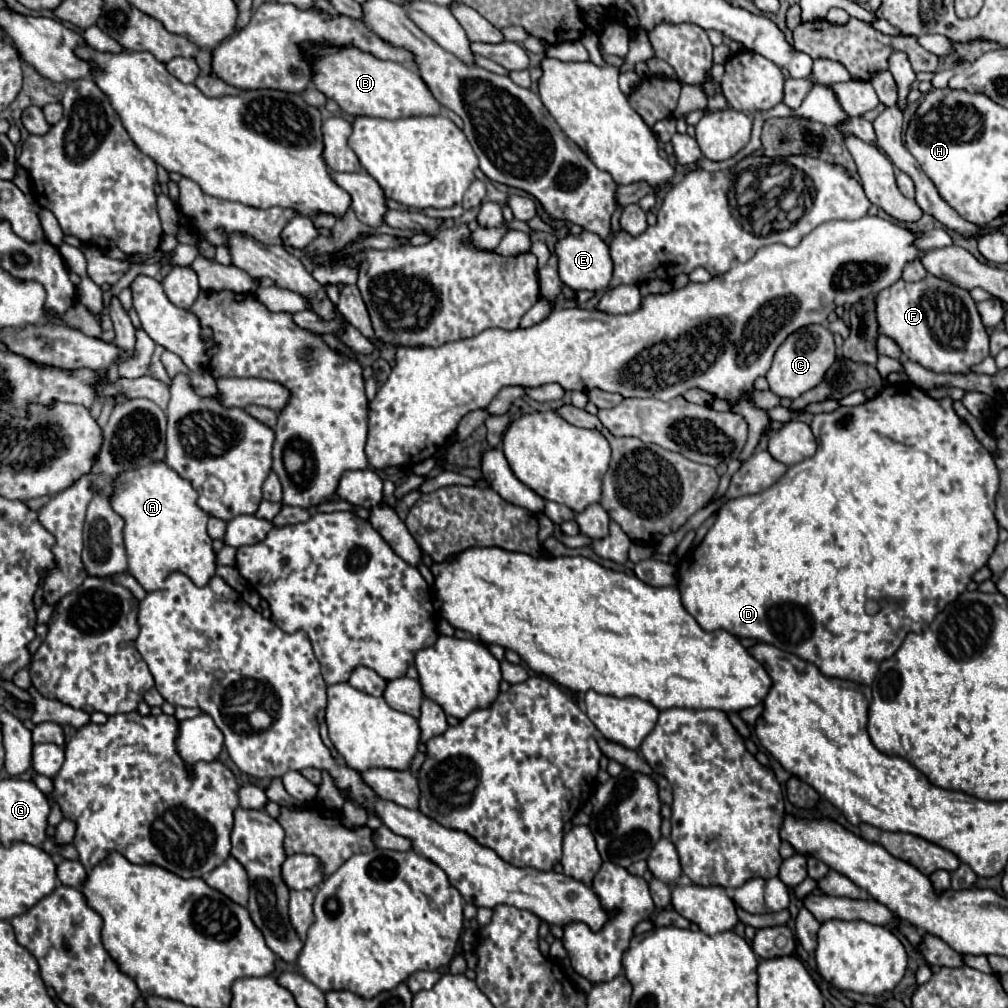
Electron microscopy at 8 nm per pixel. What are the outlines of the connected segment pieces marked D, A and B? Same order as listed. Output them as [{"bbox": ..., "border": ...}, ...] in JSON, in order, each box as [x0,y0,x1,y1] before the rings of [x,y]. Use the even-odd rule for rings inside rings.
[{"bbox":[679,383,999,685],"border":[[[893,383],[885,387],[875,399],[859,407],[839,407],[833,413],[815,415],[811,429],[817,437],[817,453],[809,459],[803,459],[787,469],[787,473],[773,483],[773,487],[737,499],[729,499],[713,527],[707,531],[701,545],[687,553],[679,563],[679,593],[683,607],[697,619],[705,631],[727,629],[737,637],[757,639],[769,643],[781,651],[789,651],[821,669],[823,675],[853,679],[855,683],[871,685],[877,675],[881,659],[889,659],[893,651],[903,643],[909,631],[925,631],[935,615],[965,591],[975,571],[979,571],[991,557],[997,545],[999,525],[995,521],[995,493],[997,493],[997,467],[991,453],[979,445],[973,431],[963,423],[953,407],[951,399],[935,401],[925,391],[907,385]],[[867,601],[875,601],[875,613],[867,613]]]},{"bbox":[109,461,215,593],"border":[[[151,461],[145,467],[119,473],[111,483],[109,503],[113,511],[119,513],[125,521],[123,537],[129,557],[127,573],[133,575],[147,593],[161,589],[165,585],[165,577],[173,571],[185,573],[199,587],[203,587],[215,575],[215,553],[211,547],[211,537],[207,533],[209,515],[197,505],[197,491],[193,489],[193,485],[187,479],[183,479],[177,471],[173,471],[167,463]]]},{"bbox":[313,47,443,119],"border":[[[313,47],[317,55],[317,75],[313,75],[315,87],[325,93],[329,99],[337,101],[341,111],[357,117],[381,117],[381,119],[399,119],[399,117],[429,117],[443,111],[441,103],[433,97],[421,75],[393,61],[381,61],[363,51],[341,51],[341,55],[329,55],[321,47]]]}]

